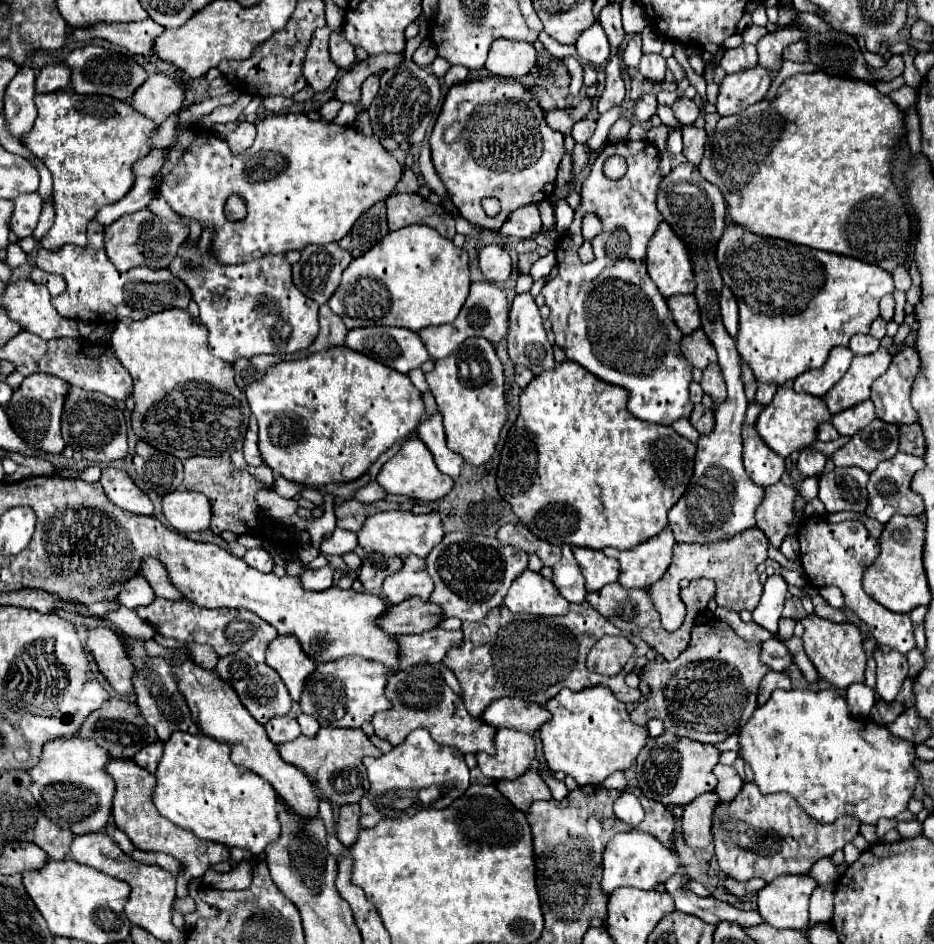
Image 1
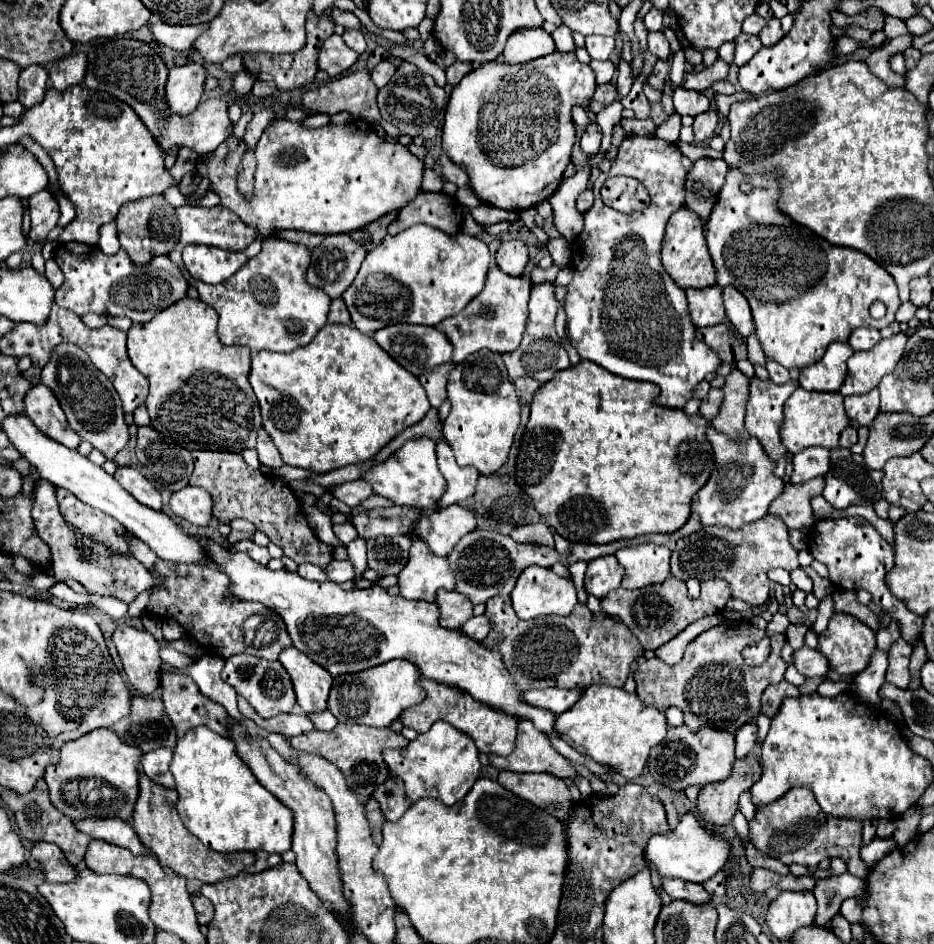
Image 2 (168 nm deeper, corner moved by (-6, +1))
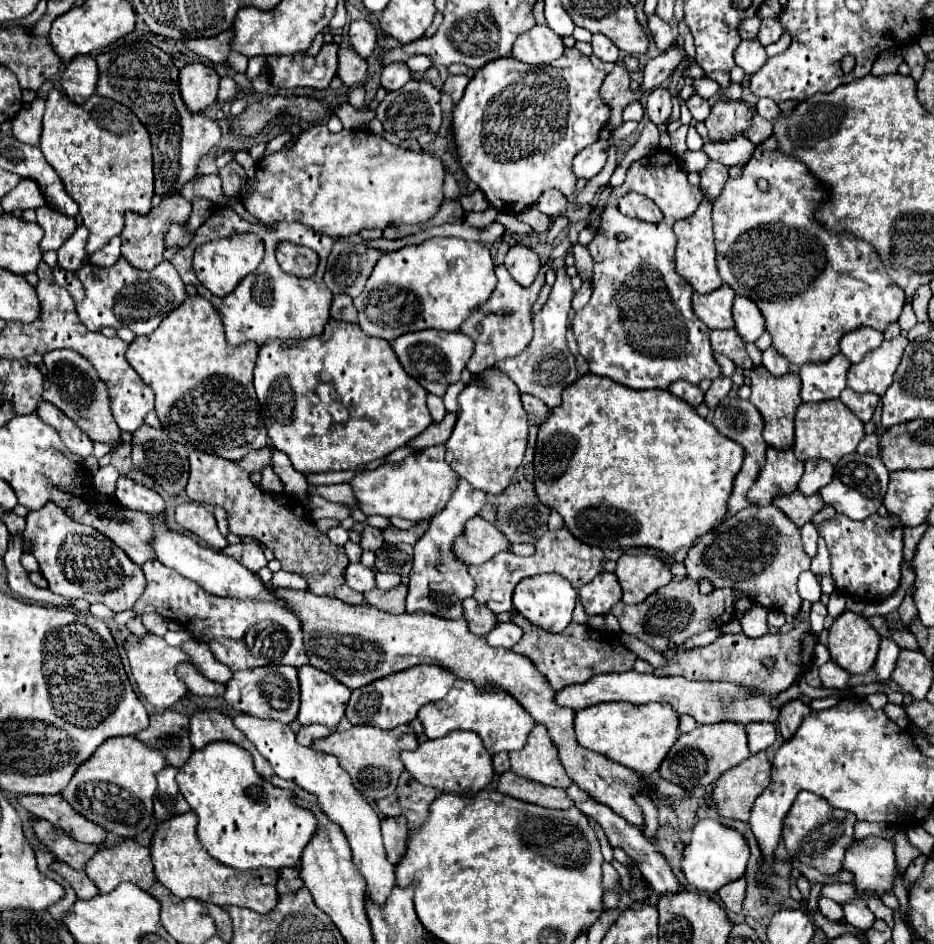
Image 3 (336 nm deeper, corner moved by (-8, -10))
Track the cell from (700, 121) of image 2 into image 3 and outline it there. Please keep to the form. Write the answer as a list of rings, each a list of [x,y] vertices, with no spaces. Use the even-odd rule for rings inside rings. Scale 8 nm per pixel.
[[[718,99],[712,107],[710,117],[704,121],[710,141],[728,141],[752,125],[756,107],[746,101],[724,101]]]

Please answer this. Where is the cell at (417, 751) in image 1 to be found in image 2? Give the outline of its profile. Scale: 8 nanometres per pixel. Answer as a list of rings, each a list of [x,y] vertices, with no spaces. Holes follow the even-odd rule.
[[[434,722],[426,734],[418,734],[418,738],[402,750],[384,750],[384,762],[388,764],[390,776],[402,780],[404,796],[410,804],[416,804],[416,800],[422,798],[432,798],[452,806],[468,794],[480,776],[474,742],[446,722]]]

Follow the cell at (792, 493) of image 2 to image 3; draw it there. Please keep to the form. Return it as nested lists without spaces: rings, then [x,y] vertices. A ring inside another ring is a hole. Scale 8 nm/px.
[[[798,489],[792,491],[790,495],[778,495],[778,499],[774,499],[774,505],[780,507],[798,527],[810,523],[812,517],[824,507],[820,495],[806,497]]]

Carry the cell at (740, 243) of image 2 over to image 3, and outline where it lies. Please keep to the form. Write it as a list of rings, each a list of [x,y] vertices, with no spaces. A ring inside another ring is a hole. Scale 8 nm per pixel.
[[[768,137],[766,141],[762,141],[760,145],[756,145],[752,159],[744,165],[742,175],[738,179],[728,179],[722,193],[718,195],[718,199],[714,201],[714,211],[712,211],[712,219],[714,219],[714,237],[716,237],[716,253],[718,253],[718,269],[720,275],[724,279],[724,283],[732,285],[732,289],[738,295],[746,295],[750,299],[754,299],[754,303],[758,303],[762,315],[766,317],[766,329],[772,333],[772,345],[778,349],[780,355],[784,355],[790,363],[794,365],[804,365],[806,361],[826,361],[832,355],[840,353],[840,339],[848,333],[854,331],[856,327],[872,327],[878,331],[884,331],[890,323],[898,321],[900,313],[902,313],[902,305],[904,305],[904,295],[900,287],[894,287],[894,283],[890,283],[890,275],[886,273],[886,269],[882,267],[882,261],[878,259],[878,251],[874,251],[874,247],[870,247],[870,243],[850,235],[848,231],[826,231],[818,221],[814,221],[814,215],[818,211],[818,207],[822,203],[826,203],[826,187],[822,189],[820,183],[810,175],[810,171],[806,171],[804,163],[798,163],[798,159],[794,159],[794,155],[782,155],[782,151],[778,149],[778,141],[772,137]],[[758,179],[766,179],[768,181],[768,189],[760,191],[756,181]],[[786,295],[788,301],[780,301],[780,297]]]

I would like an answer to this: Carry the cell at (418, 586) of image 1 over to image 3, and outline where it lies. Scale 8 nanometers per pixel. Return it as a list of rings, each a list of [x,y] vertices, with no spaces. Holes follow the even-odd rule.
[[[466,479],[458,481],[458,489],[454,491],[452,499],[448,501],[446,509],[432,517],[428,531],[424,537],[414,545],[414,565],[410,571],[410,591],[406,597],[406,611],[408,613],[430,613],[440,619],[462,619],[464,609],[462,601],[474,595],[474,579],[468,573],[468,565],[462,563],[454,555],[454,539],[464,535],[464,525],[468,519],[476,517],[486,503],[486,493],[470,487]]]

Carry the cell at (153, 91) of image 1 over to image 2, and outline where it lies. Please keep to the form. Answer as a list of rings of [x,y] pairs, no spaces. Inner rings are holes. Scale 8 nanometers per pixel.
[[[186,64],[168,70],[166,104],[172,114],[188,116],[196,110],[204,94],[206,68],[200,64]]]

